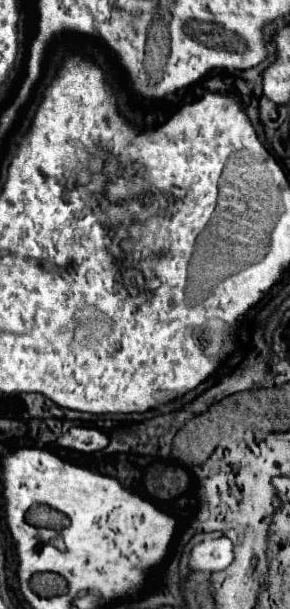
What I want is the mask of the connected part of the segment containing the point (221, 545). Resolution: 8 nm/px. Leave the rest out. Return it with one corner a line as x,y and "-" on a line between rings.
227,537
219,539
205,539
197,543
189,557
189,569
191,571
221,571
233,561
233,549

